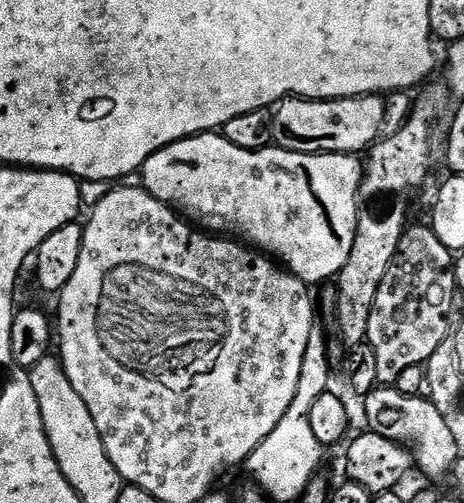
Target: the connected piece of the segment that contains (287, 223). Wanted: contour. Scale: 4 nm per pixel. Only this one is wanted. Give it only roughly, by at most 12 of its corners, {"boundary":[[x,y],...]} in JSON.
{"boundary":[[162,147],[154,199],[309,287],[339,278],[362,161]]}

